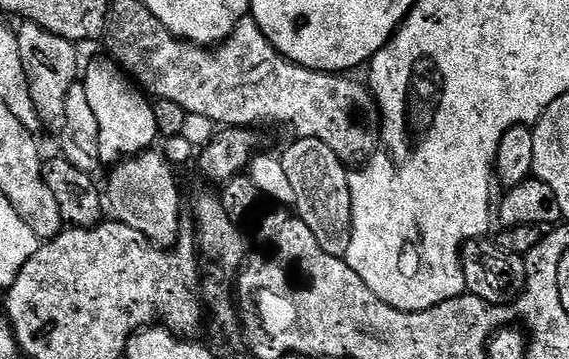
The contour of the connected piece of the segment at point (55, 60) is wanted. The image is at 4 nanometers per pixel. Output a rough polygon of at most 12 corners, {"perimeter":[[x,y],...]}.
{"perimeter":[[39,24],[16,27],[31,104],[46,131],[67,120],[78,47]]}

